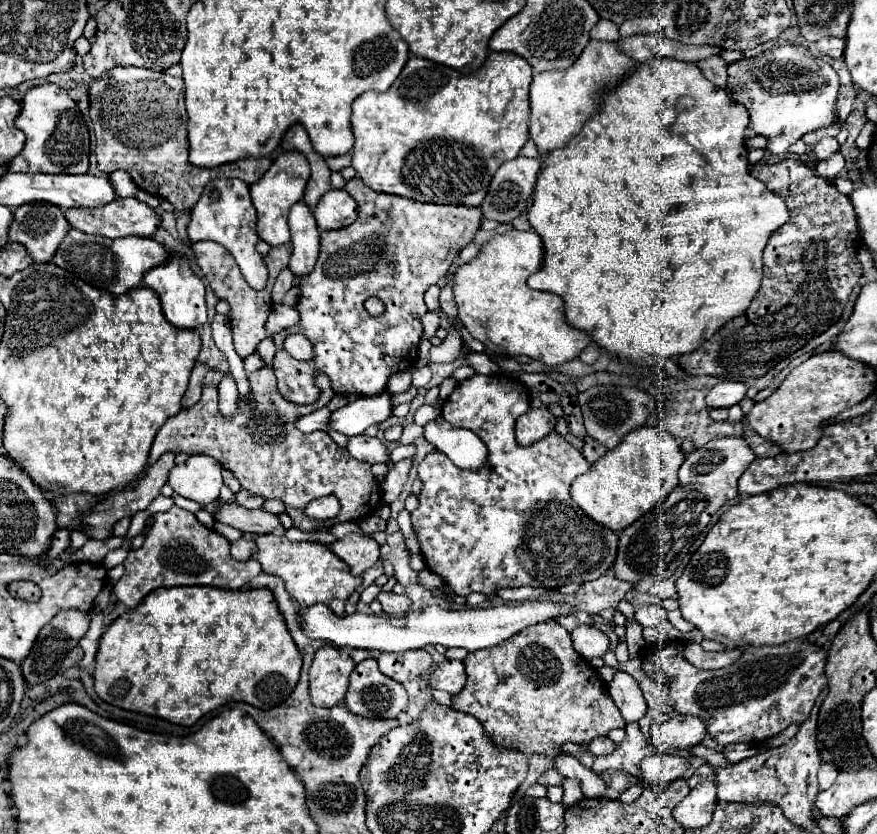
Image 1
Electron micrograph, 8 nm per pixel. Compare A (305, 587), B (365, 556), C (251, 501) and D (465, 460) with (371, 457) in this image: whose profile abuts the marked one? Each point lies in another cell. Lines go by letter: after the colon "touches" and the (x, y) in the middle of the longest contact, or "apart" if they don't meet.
A: apart
B: apart
C: apart
D: apart

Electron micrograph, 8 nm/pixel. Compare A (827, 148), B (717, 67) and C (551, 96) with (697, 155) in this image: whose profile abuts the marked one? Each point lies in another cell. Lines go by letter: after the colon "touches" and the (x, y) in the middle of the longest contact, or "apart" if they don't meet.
A: apart
B: touches (709, 79)
C: touches (592, 116)

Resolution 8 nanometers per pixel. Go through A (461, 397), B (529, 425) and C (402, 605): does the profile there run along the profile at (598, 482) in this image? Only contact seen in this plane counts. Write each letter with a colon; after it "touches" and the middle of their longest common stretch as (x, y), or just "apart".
A: touches (582, 509)
B: apart
C: apart

